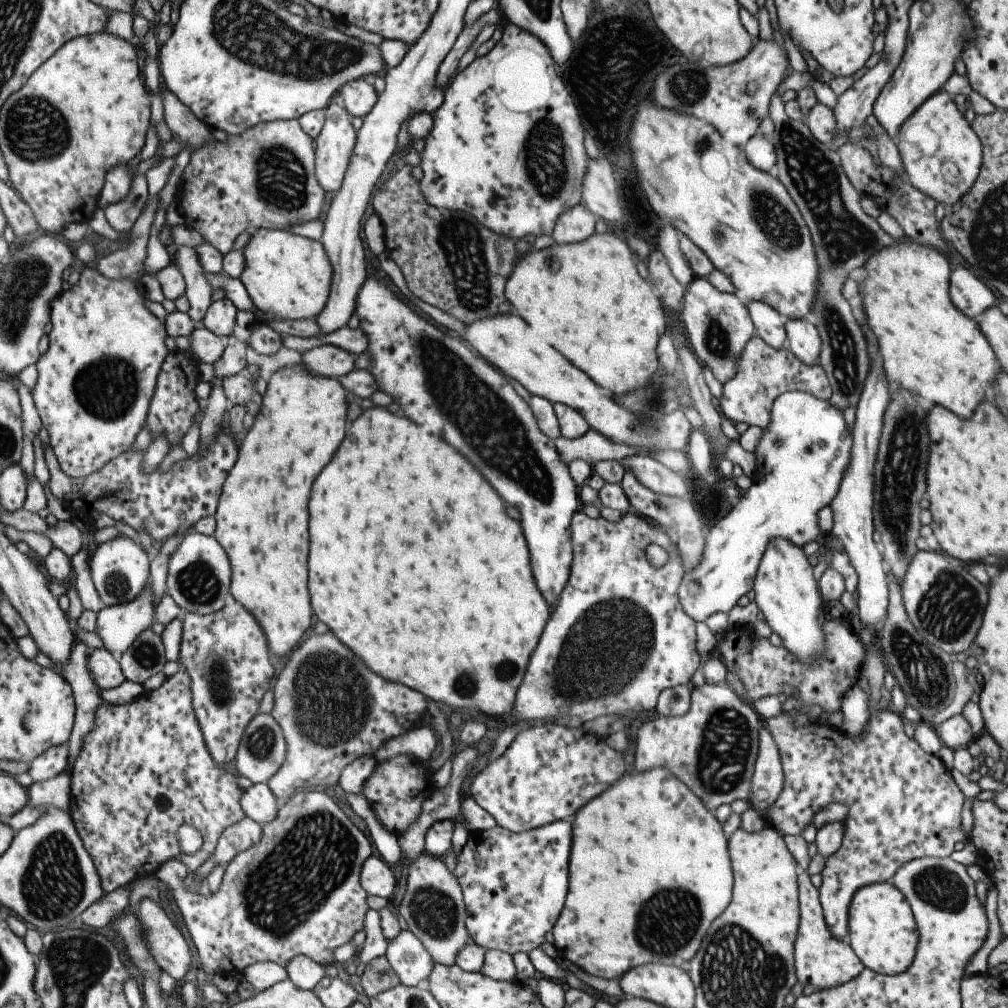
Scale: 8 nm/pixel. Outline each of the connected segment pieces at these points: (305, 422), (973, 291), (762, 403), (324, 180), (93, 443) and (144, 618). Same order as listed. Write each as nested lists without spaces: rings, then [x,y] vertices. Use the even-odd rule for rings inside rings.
[[[293,363],[292,365],[285,365],[283,367],[278,368],[272,373],[268,373],[269,376],[266,379],[266,389],[261,399],[261,408],[259,408],[259,412],[257,412],[257,416],[254,416],[253,426],[248,430],[247,434],[243,440],[241,440],[241,444],[238,447],[238,451],[236,453],[236,459],[233,463],[233,466],[227,472],[225,480],[222,484],[222,491],[218,498],[218,503],[216,506],[216,511],[213,516],[214,521],[216,522],[216,527],[214,528],[214,533],[212,534],[215,537],[215,540],[223,547],[227,558],[229,559],[231,565],[231,582],[229,583],[229,590],[231,596],[235,601],[239,602],[241,606],[245,606],[253,616],[255,616],[255,620],[259,623],[259,626],[263,628],[263,632],[265,632],[265,638],[267,638],[267,644],[269,644],[269,650],[273,652],[273,658],[275,660],[275,654],[278,656],[283,656],[289,648],[293,648],[296,644],[299,644],[299,640],[301,640],[301,636],[303,636],[303,632],[311,626],[311,606],[309,606],[309,596],[307,596],[307,570],[305,570],[305,560],[307,560],[307,500],[309,500],[309,488],[311,488],[311,482],[315,480],[315,476],[319,474],[319,470],[329,462],[329,458],[331,458],[331,454],[337,450],[337,446],[339,446],[339,442],[343,440],[343,436],[345,436],[345,416],[347,416],[347,402],[345,402],[345,390],[343,390],[343,386],[338,381],[336,377],[322,377],[319,375],[314,375],[310,373],[302,364]]]
[[[965,268],[951,271],[947,281],[951,304],[972,321],[995,300],[993,292]]]
[[[753,336],[745,342],[736,360],[736,369],[730,379],[722,384],[719,401],[721,416],[734,424],[743,422],[747,426],[759,426],[766,429],[771,422],[771,409],[774,400],[783,393],[799,391],[827,401],[831,389],[818,363],[806,365],[784,346],[776,349],[769,346],[760,336]]]
[[[331,103],[323,109],[324,123],[319,134],[313,139],[314,177],[324,192],[335,192],[339,190],[342,178],[350,163],[356,133],[351,127],[350,116],[342,105]]]
[[[85,266],[79,273],[77,283],[71,285],[69,289],[61,291],[49,305],[49,320],[47,335],[47,350],[34,363],[38,377],[32,390],[32,399],[37,414],[41,419],[42,426],[47,431],[48,444],[54,457],[59,464],[59,468],[70,477],[82,477],[98,471],[106,462],[129,450],[135,440],[136,434],[144,426],[148,404],[154,391],[156,378],[168,350],[165,349],[166,330],[164,324],[159,321],[146,307],[144,301],[145,294],[139,280],[135,282],[130,278],[105,278],[97,269]]]
[[[149,580],[139,594],[132,600],[120,605],[103,607],[96,612],[96,623],[94,632],[99,635],[103,645],[109,652],[123,652],[146,628],[150,628],[154,620],[154,610],[156,604],[151,600],[154,598]]]

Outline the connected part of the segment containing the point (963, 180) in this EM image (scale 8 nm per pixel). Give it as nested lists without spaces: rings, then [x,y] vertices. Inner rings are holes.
[[[945,89],[926,98],[899,125],[893,139],[902,172],[910,184],[944,207],[948,208],[960,196],[966,195],[975,182],[982,161],[982,146]]]

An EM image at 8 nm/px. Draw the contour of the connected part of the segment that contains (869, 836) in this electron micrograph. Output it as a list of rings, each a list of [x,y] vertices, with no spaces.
[[[783,707],[775,716],[770,716],[763,720],[763,726],[769,731],[775,746],[778,748],[778,753],[780,756],[783,782],[781,790],[777,795],[777,798],[769,804],[766,808],[764,817],[766,819],[766,824],[773,826],[777,832],[781,835],[791,835],[800,836],[803,833],[803,829],[806,825],[812,824],[814,814],[827,804],[831,802],[840,802],[847,806],[847,814],[845,815],[842,822],[842,839],[840,842],[840,847],[833,856],[825,859],[824,867],[820,872],[821,882],[818,886],[818,899],[820,902],[820,907],[822,908],[822,913],[824,916],[824,921],[826,922],[827,928],[834,934],[835,938],[845,939],[848,927],[848,904],[851,902],[851,897],[855,894],[858,888],[865,885],[870,885],[871,883],[879,883],[885,880],[889,880],[893,876],[893,873],[901,866],[904,862],[911,860],[916,857],[949,857],[949,854],[953,852],[953,846],[955,842],[965,842],[967,836],[963,833],[961,829],[961,805],[963,804],[964,797],[959,791],[957,785],[953,779],[951,779],[950,771],[944,768],[943,763],[939,761],[935,754],[926,753],[919,748],[919,745],[914,741],[911,736],[905,733],[906,722],[897,713],[890,713],[886,708],[879,709],[872,712],[869,715],[866,725],[863,730],[853,738],[848,737],[843,731],[839,731],[837,727],[831,725],[822,725],[819,722],[809,723],[809,724],[795,724],[793,716],[796,714],[793,707]]]

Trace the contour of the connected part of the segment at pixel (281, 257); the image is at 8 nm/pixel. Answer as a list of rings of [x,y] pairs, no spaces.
[[[259,227],[253,230],[241,250],[244,265],[238,279],[261,312],[290,321],[314,318],[321,312],[329,292],[331,266],[319,242],[286,229]]]

